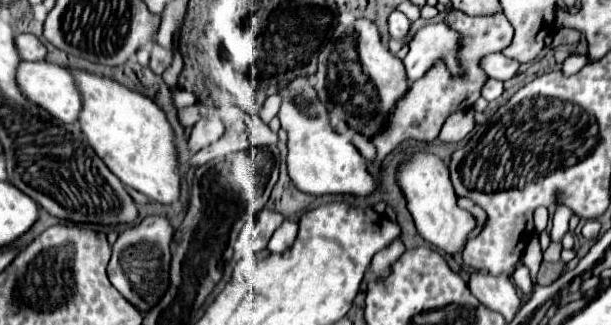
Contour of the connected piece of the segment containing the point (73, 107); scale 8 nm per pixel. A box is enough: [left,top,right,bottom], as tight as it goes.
[16,61,82,123]

